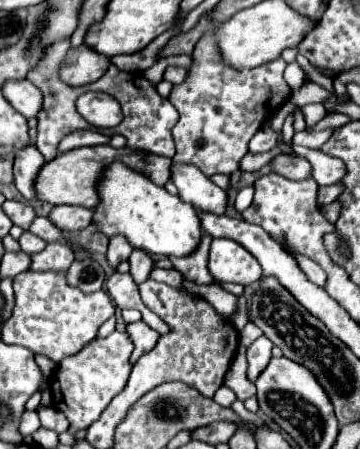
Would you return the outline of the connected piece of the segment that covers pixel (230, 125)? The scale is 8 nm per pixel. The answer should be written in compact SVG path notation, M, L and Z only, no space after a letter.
M215 32L203 36L195 46L187 82L173 86L169 96L169 102L179 112L173 128L177 148L173 164L193 164L207 176L237 172L241 158L247 154L249 138L261 128L263 118L271 116L291 94L283 80L283 70L285 60L277 58L255 70L237 72L219 60Z

